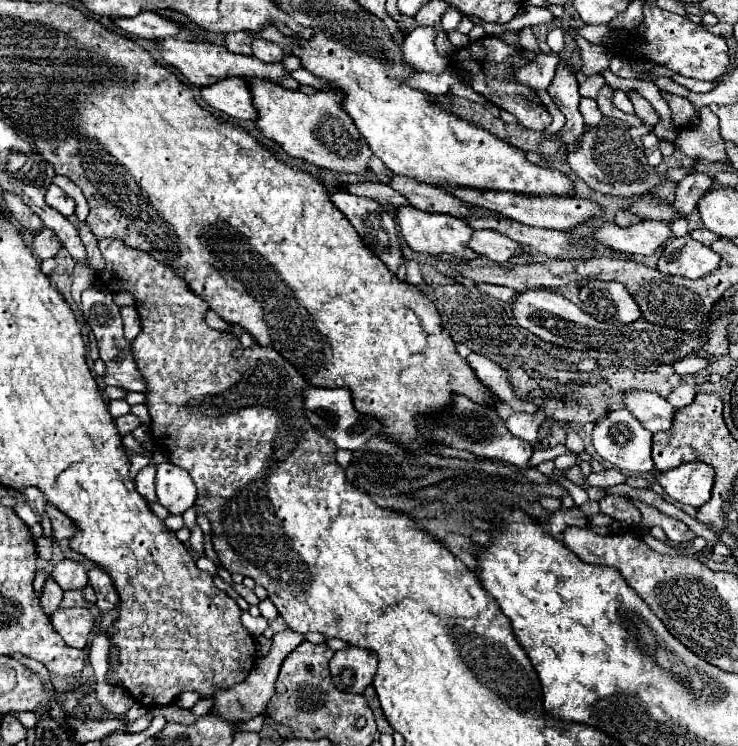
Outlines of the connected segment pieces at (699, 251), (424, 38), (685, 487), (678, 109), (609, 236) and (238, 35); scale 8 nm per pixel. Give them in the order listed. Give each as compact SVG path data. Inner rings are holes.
M692 236L674 238L664 246L664 252L658 260L658 270L672 276L682 276L698 280L708 276L720 266L720 254Z
M420 26L412 30L402 42L404 64L410 66L414 72L430 72L430 74L446 72L448 58L440 56L434 46L436 32L438 30L434 26Z
M688 462L668 470L666 474L658 474L656 480L664 488L664 492L674 500L700 508L712 496L714 476L716 474L712 466L704 462Z
M661 92L662 98L668 102L670 112L672 112L672 122L676 128L686 130L686 128L696 128L700 124L700 116L690 104L690 100L674 96L668 92Z
M642 220L636 226L620 228L616 224L606 224L598 230L594 230L594 240L622 252L630 254L642 254L650 256L656 252L656 248L664 246L668 240L672 240L674 234L670 230L670 224L666 222L650 222Z
M230 32L228 36L224 36L224 46L236 54L252 54L250 40L252 40L250 32Z

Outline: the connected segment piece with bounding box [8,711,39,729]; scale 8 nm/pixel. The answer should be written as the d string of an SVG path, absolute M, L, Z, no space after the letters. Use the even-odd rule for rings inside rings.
M34 711L10 712L8 716L17 718L27 729L35 728L39 718L39 715Z

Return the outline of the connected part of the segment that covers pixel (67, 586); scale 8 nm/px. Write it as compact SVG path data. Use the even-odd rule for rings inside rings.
M62 558L60 562L56 562L50 576L56 580L56 584L62 590L74 590L74 588L82 590L88 584L88 576L86 576L86 570L82 568L82 564L74 562L70 558Z

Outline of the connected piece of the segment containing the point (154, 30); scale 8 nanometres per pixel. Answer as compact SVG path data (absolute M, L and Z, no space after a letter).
M142 12L134 18L116 18L114 22L118 28L138 38L166 38L178 36L182 32L182 26L174 24L174 20L164 18L156 12Z

